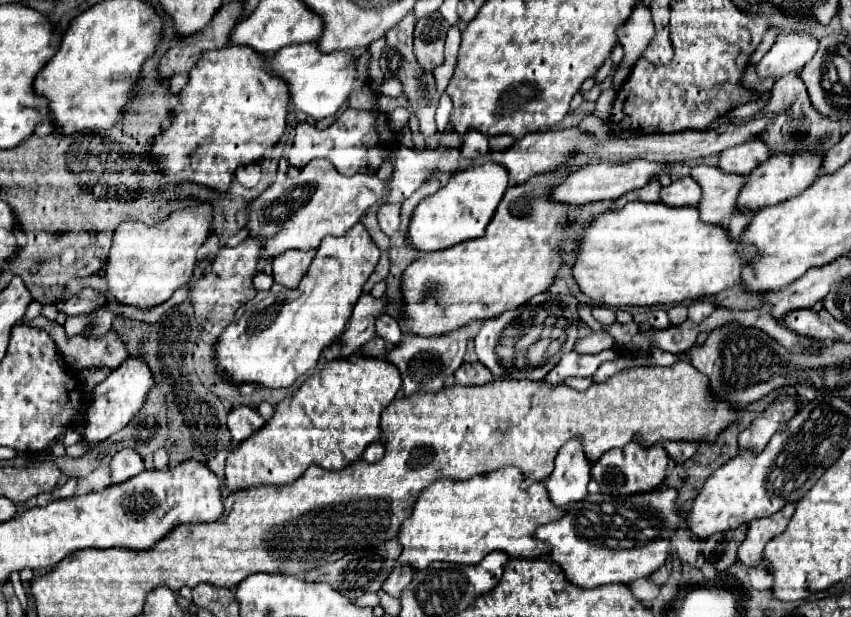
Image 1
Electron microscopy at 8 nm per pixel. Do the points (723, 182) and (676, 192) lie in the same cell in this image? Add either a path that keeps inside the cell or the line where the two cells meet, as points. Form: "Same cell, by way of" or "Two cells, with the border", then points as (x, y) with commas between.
Two cells, with the border (691, 175), (694, 181), (697, 181), (698, 184), (702, 187), (702, 199), (698, 202), (697, 206)

